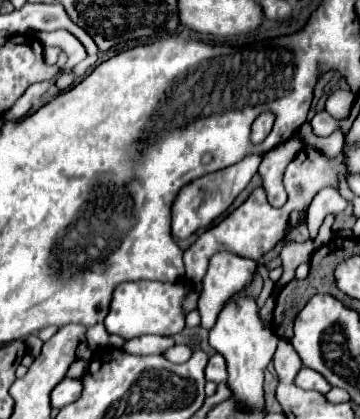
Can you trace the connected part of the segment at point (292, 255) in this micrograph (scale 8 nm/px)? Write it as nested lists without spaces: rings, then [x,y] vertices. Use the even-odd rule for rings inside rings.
[[[294,241],[284,245],[284,249],[280,253],[282,265],[284,265],[284,275],[280,277],[280,287],[284,287],[294,277],[294,269],[300,263],[308,263],[310,261],[310,255],[314,250],[313,241],[311,241],[311,245],[300,245]]]

